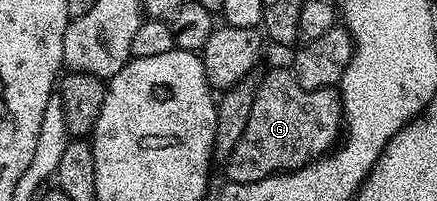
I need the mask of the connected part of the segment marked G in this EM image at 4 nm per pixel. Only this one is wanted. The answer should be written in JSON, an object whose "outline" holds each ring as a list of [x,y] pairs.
{"outline":[[[293,71],[270,72],[261,77],[256,102],[252,102],[252,114],[248,114],[248,126],[244,126],[244,134],[240,134],[236,150],[232,150],[230,159],[225,161],[224,168],[230,175],[227,177],[236,184],[251,184],[279,172],[294,172],[305,164],[321,160],[339,143],[343,132],[342,98],[334,88],[305,88],[300,86]]]}

